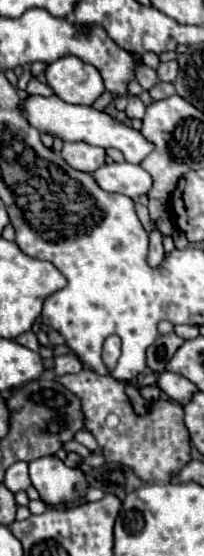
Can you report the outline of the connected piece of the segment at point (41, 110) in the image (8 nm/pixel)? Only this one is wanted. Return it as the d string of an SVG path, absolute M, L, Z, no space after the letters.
M27 95L25 99L21 99L21 111L27 119L27 123L31 127L35 127L41 133L47 133L51 137L59 137L61 141L85 141L89 145L95 147L103 147L103 149L119 149L125 157L127 163L141 163L151 151L153 151L153 143L147 141L141 131L113 119L109 113L99 111L95 107L87 107L87 105L69 105L65 101L61 101L57 95Z

